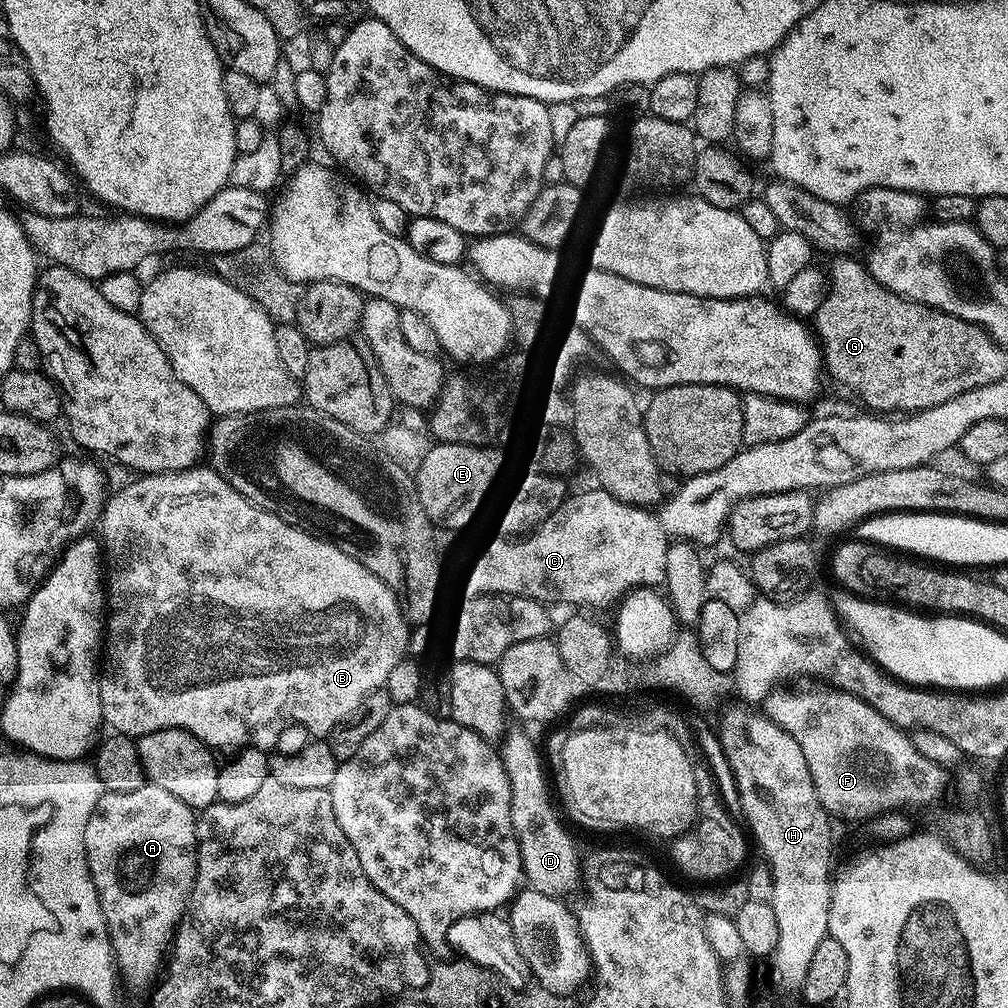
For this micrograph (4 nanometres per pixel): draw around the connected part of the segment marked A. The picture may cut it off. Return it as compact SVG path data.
M145 782L138 790L130 790L130 794L121 792L105 792L98 798L98 806L94 806L94 814L90 814L90 822L86 822L86 854L88 865L94 886L98 890L100 905L104 911L104 917L108 923L108 936L112 940L112 951L116 957L121 971L136 980L144 980L147 976L155 977L161 967L164 953L171 943L176 930L176 925L184 917L184 911L188 908L188 900L192 896L192 890L196 882L196 822L197 813L186 802L174 798L174 794L162 790L162 786Z

